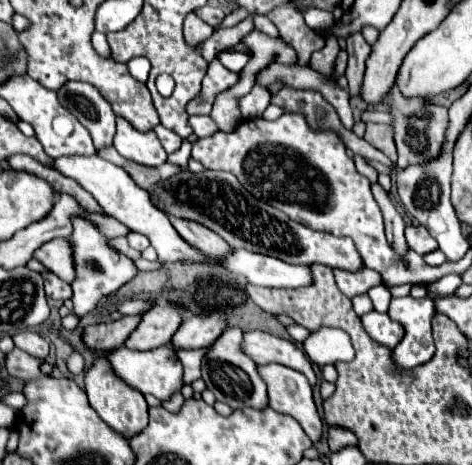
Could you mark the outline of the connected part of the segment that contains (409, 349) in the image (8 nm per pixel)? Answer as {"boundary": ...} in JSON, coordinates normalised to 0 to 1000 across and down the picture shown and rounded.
{"boundary":[[[871,637],[833,641],[824,658],[824,680],[841,688],[858,705],[854,731],[833,748],[833,774],[850,791],[871,791],[900,783],[917,757],[917,723],[913,723],[913,684],[922,658],[909,641],[875,645]]]}

